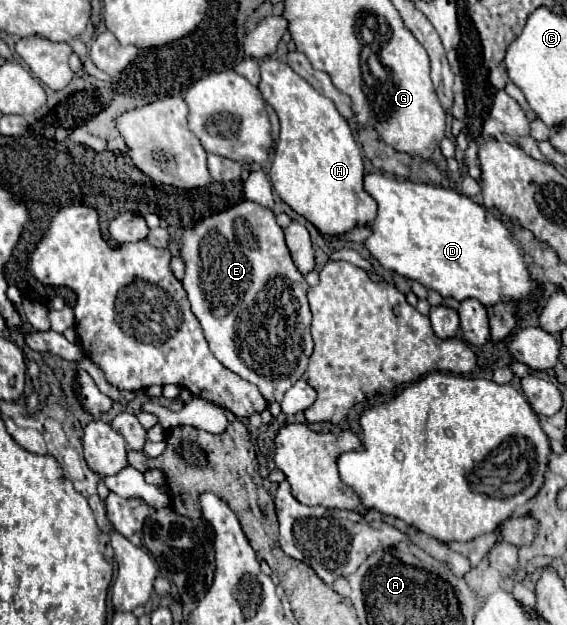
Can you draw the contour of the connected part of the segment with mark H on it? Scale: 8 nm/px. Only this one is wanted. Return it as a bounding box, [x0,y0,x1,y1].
[259,58,377,236]

